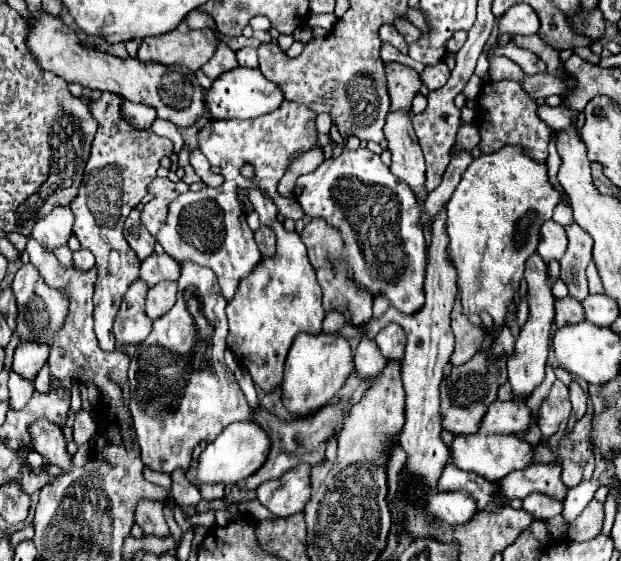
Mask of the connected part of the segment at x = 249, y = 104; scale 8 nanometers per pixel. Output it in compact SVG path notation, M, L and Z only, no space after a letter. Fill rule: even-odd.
M235 67L217 77L205 95L205 103L213 119L253 119L261 113L277 109L281 101L283 101L281 89L273 81L269 81L259 69L247 67Z

